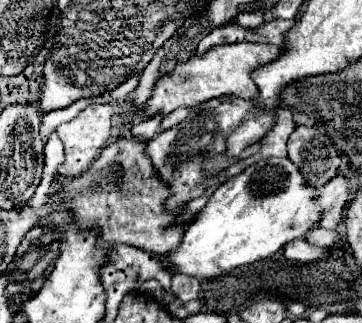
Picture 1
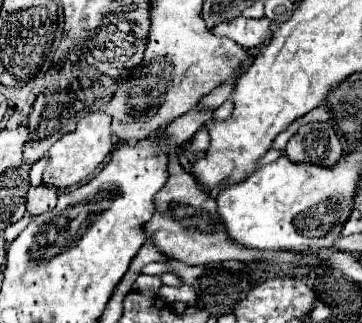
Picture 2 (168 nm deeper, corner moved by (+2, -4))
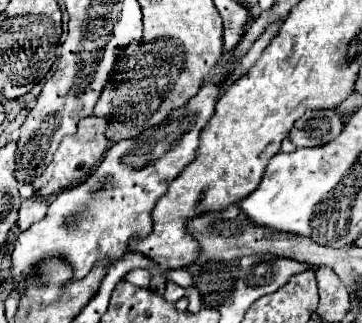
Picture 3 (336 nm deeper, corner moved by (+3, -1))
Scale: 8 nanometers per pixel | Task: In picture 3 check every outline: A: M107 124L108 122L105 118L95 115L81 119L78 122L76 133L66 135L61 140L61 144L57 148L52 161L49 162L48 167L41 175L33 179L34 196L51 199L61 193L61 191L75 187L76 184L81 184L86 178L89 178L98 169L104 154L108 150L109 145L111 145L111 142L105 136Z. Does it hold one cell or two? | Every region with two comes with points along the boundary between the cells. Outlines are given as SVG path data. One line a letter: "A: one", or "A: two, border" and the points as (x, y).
A: one

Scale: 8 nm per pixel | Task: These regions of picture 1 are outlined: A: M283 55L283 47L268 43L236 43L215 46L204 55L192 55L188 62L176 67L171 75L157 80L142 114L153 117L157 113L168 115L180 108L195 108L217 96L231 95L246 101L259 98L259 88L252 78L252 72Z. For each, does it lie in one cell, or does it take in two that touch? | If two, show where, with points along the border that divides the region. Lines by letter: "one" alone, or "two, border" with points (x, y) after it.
A: one

